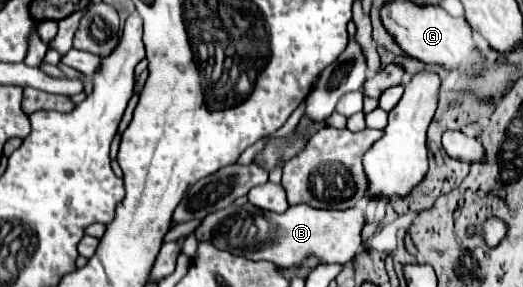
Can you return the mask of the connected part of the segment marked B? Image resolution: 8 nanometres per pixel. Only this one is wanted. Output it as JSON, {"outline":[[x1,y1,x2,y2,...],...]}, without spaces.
{"outline":[[254,204,228,206,208,214,194,230,198,242,212,242,218,250,244,256,248,260,268,260,278,266,290,268,306,260,306,256,318,256,324,264,346,264,360,248,360,232,364,218,360,208,350,210,318,210,308,204,290,206,284,214,266,212]]}

